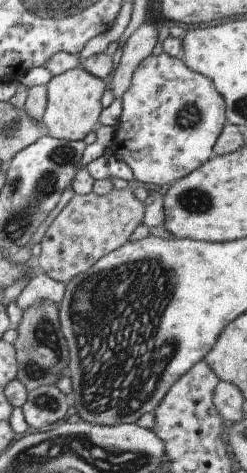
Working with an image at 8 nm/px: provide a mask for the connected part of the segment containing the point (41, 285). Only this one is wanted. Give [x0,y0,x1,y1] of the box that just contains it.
[16,271,64,311]

